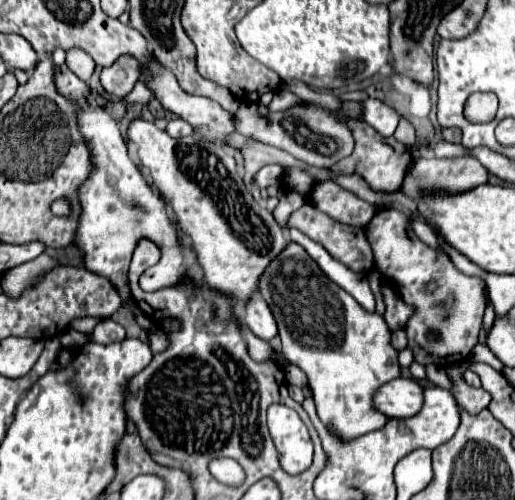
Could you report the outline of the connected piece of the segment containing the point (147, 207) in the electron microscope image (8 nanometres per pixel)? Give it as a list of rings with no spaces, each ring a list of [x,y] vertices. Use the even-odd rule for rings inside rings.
[[[55,65],[53,81],[55,81],[57,93],[61,93],[63,97],[69,97],[69,101],[77,105],[79,131],[83,133],[85,145],[89,145],[89,153],[93,159],[93,173],[89,181],[85,181],[85,185],[81,185],[79,189],[81,221],[79,221],[77,237],[75,237],[77,249],[83,249],[85,269],[93,273],[101,273],[103,277],[109,277],[109,281],[117,285],[117,293],[121,293],[123,303],[129,303],[131,301],[131,289],[127,279],[129,261],[131,261],[133,249],[137,247],[137,241],[149,239],[157,243],[157,247],[161,249],[161,259],[141,275],[139,285],[144,291],[181,285],[187,279],[191,279],[189,271],[179,271],[179,267],[185,265],[183,245],[177,237],[177,229],[173,221],[167,215],[165,201],[157,191],[151,189],[151,185],[143,179],[139,167],[129,159],[127,145],[123,141],[117,121],[103,107],[97,105],[87,83],[81,81],[75,73],[71,73],[67,65]]]

